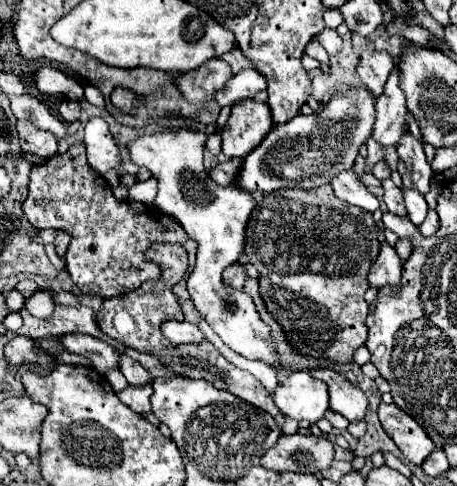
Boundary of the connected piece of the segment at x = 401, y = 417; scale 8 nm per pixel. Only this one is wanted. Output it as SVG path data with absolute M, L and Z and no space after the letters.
M382 402L378 406L378 418L388 436L412 464L422 464L426 456L436 448L434 444L430 444L430 438L420 428L420 424L412 420L404 410L400 410L396 404Z

